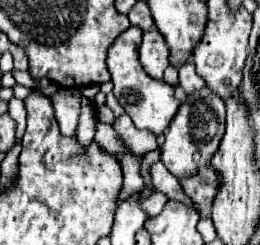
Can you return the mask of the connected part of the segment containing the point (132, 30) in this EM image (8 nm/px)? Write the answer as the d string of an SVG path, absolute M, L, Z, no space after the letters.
M129 26L125 32L121 32L115 42L109 46L107 54L107 68L111 72L113 94L119 100L119 104L125 108L125 112L131 116L137 128L151 130L153 134L163 134L169 126L171 118L175 116L181 102L175 98L175 88L163 80L153 80L139 62L139 44L141 44L143 30L139 26Z

